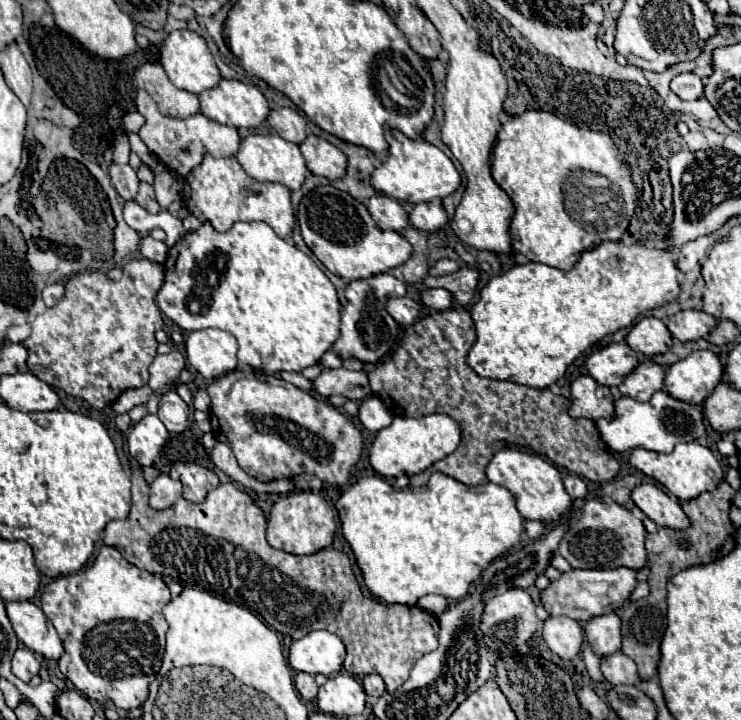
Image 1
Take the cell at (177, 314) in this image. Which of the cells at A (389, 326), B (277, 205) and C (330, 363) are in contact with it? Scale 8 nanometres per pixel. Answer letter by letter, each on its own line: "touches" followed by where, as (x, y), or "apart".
A: touches (339, 329)
B: touches (245, 221)
C: touches (323, 355)

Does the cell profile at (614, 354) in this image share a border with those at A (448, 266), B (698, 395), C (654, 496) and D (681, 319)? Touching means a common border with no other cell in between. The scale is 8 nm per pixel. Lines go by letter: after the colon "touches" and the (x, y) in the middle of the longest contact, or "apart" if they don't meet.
A: apart
B: apart
C: apart
D: apart

